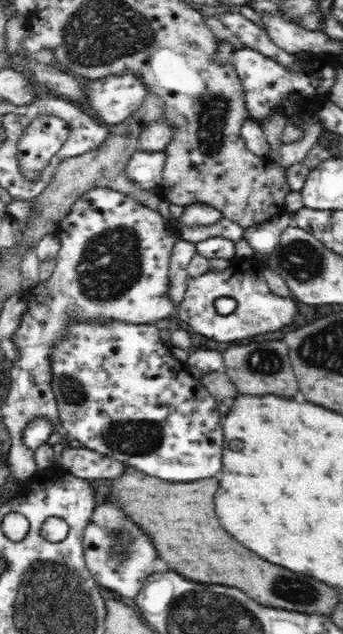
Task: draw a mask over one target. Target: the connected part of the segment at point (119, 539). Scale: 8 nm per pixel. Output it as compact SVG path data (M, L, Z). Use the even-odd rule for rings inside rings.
M98 505L85 526L82 544L87 569L94 580L108 591L115 591L125 599L135 599L145 579L157 569L157 553L153 553L153 541L133 525L125 521L113 505Z

